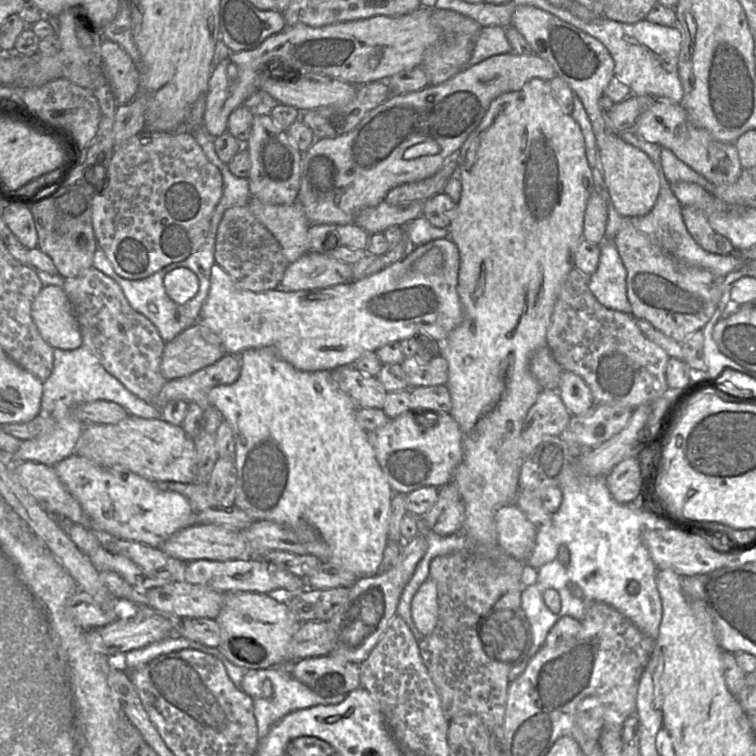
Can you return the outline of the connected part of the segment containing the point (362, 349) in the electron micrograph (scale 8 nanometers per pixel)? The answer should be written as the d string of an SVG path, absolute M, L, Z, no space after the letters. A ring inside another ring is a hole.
M449 237L411 247L402 260L370 277L317 290L242 290L233 283L228 273L215 263L211 268L210 290L197 323L217 334L226 354L239 356L245 350L271 348L300 371L332 372L340 366L353 366L365 352L377 351L388 343L401 342L416 335L425 334L438 342L444 342L449 333L463 320L463 307L457 292L458 272L459 251ZM432 248L439 248L443 253L444 263L441 269L431 275L415 271L415 261Z

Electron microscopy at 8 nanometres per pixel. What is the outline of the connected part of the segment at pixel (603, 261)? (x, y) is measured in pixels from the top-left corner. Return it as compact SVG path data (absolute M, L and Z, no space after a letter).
M605 239L600 245L598 268L586 277L590 291L600 304L614 311L632 314L627 297L627 271L614 239Z

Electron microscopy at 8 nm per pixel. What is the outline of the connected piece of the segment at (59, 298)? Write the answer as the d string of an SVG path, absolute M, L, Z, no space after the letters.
M43 286L32 302L31 316L52 348L74 350L83 345L79 324L62 287Z

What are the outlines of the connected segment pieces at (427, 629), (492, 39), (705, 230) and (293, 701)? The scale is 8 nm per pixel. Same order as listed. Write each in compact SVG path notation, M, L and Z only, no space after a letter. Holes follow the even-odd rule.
M429 577L418 589L411 604L411 615L418 631L430 635L438 621L438 591L436 582Z
M487 26L482 28L467 67L473 66L493 55L513 52L506 38L505 28Z
M684 206L682 216L689 233L706 251L719 255L730 255L736 252L730 241L710 226L703 211Z
M270 667L248 670L242 678L241 685L241 689L252 698L259 740L266 737L271 728L291 712L319 705L338 705L347 698L347 695L345 694L327 698L317 695L305 684L294 678L288 667ZM265 680L270 680L273 686L273 695L269 698L263 698L261 696L261 685Z

